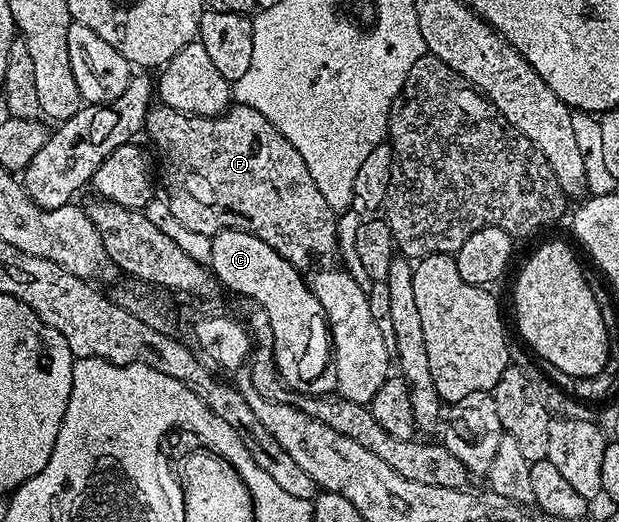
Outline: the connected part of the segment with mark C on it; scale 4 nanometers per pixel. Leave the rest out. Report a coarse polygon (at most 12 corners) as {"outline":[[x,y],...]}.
{"outline":[[210,236],[212,275],[264,307],[276,369],[336,390],[331,328],[300,268],[261,237]]}

